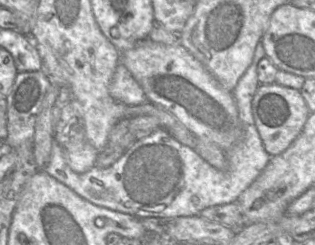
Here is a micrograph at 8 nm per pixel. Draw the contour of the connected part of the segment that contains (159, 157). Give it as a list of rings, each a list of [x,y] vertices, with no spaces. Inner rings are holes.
[[[260,41],[250,67],[232,91],[243,126],[243,135],[237,143],[225,151],[229,162],[226,171],[220,171],[210,165],[192,148],[180,143],[163,128],[158,128],[149,136],[136,140],[111,166],[107,168],[94,166],[85,173],[76,173],[68,166],[63,148],[54,140],[50,160],[46,167],[40,170],[44,170],[96,206],[139,219],[195,216],[211,206],[235,203],[262,173],[271,158],[264,148],[252,113],[253,97],[260,86],[257,66],[264,57],[266,53]],[[194,196],[199,198],[197,203],[192,201]]]

